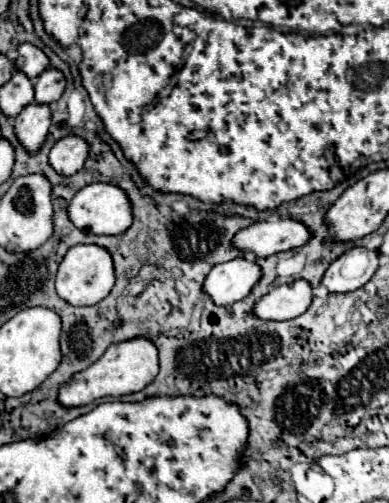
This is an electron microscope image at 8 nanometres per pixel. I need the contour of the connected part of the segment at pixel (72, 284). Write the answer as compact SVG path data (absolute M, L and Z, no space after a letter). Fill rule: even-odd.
M77 244L65 254L55 278L57 294L71 306L99 304L111 292L113 284L115 284L115 268L111 254L101 246L87 246L87 244Z

